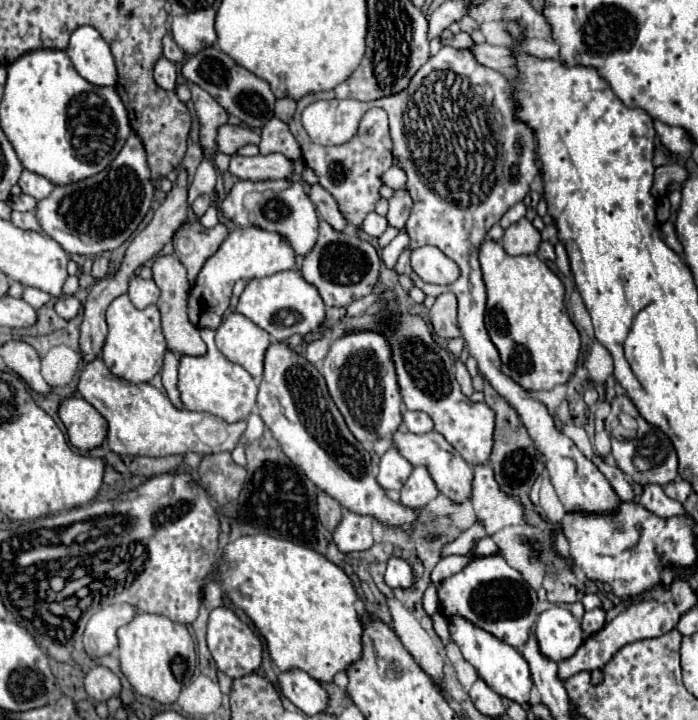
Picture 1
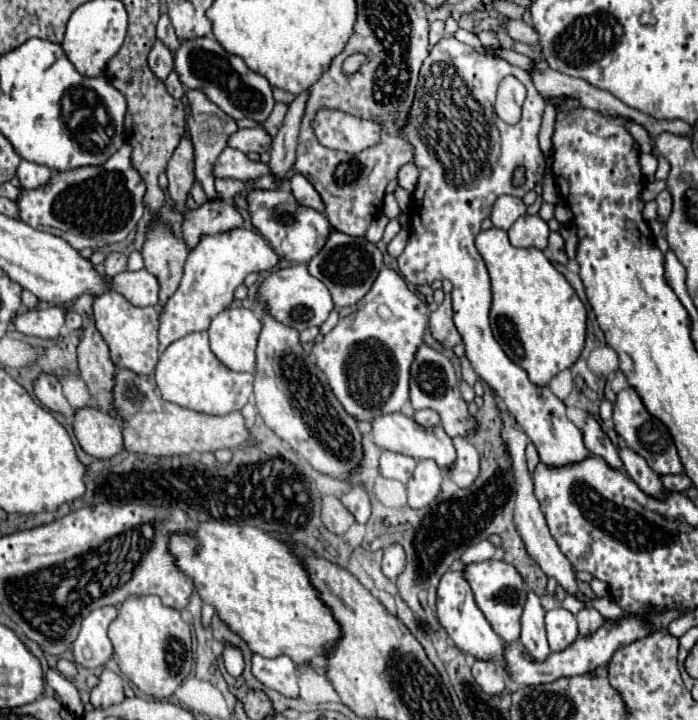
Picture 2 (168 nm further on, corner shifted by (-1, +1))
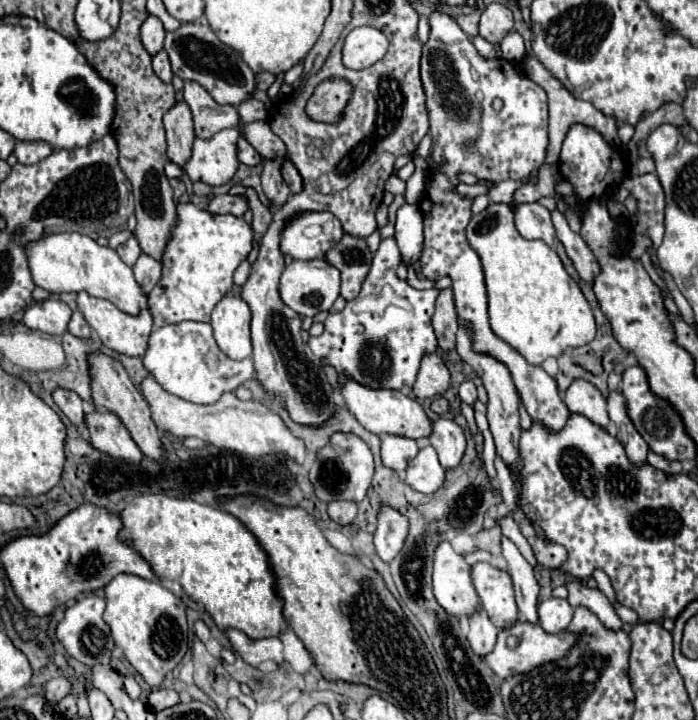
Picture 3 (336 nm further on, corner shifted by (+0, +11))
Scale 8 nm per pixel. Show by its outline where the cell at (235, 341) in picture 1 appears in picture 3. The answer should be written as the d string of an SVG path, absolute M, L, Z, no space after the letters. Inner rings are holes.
M224 297L212 311L214 339L230 359L252 355L250 343L250 309L240 297Z

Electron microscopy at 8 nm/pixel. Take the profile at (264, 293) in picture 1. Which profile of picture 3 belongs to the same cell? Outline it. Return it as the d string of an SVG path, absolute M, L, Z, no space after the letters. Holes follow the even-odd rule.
M326 259L292 261L280 277L280 297L302 317L314 317L318 311L328 311L340 295L340 271L328 265Z

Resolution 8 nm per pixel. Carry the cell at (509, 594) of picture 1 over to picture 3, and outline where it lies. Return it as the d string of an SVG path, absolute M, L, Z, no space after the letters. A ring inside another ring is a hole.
M476 563L472 567L472 583L490 621L498 629L512 627L518 617L518 607L508 571L496 569L490 563Z

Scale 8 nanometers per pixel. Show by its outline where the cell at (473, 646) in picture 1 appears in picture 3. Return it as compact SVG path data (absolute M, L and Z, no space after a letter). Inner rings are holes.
M442 541L434 553L434 597L456 617L478 611L478 593L470 579L470 565L458 555L448 541Z

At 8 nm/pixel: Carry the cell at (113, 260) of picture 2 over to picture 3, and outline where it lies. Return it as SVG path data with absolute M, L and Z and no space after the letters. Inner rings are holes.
M132 237L132 239L128 239L126 243L122 243L122 245L118 245L118 249L116 249L116 253L120 255L120 259L126 263L126 265L134 265L136 263L136 259L140 257L140 253L142 253L142 249L140 249L140 245L138 245L138 241Z

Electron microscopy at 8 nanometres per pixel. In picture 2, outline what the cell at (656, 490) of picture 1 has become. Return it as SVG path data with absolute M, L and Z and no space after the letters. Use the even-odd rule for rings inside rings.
M621 447L619 457L625 465L627 475L637 483L637 487L641 487L643 493L647 493L649 497L655 497L655 499L665 499L665 489L661 487L659 475L647 465L647 461L643 457L639 457L637 453L633 453L627 447Z

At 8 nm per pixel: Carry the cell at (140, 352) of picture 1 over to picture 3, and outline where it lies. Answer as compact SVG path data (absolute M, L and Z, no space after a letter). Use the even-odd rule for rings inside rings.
M78 293L78 311L84 315L84 319L88 321L88 325L96 331L96 335L100 337L100 341L110 347L116 353L124 353L124 355L134 355L134 357L142 357L148 345L148 337L152 331L152 315L148 309L140 311L138 317L132 317L120 309L116 309L116 305L112 305L108 299L98 299L92 297L88 293Z

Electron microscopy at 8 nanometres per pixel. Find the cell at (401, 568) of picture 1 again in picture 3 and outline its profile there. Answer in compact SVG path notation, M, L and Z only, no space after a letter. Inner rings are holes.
M382 505L378 509L378 527L374 533L374 547L382 561L390 563L402 549L408 535L408 519L394 507Z

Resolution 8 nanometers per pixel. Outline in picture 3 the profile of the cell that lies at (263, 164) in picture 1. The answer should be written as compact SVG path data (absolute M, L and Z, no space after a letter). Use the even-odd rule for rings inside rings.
M224 129L210 139L194 139L192 155L184 165L190 181L202 181L208 185L224 185L228 183L236 169L236 129Z

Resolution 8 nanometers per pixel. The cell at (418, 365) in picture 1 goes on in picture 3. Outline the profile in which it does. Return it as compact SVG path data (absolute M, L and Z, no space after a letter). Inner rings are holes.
M430 353L422 359L416 383L414 383L414 395L424 397L438 397L444 395L450 385L450 373L442 359L436 353Z

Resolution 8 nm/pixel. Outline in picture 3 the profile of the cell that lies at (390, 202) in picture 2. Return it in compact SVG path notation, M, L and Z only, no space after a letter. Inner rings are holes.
M402 205L396 215L396 243L402 255L402 263L414 263L420 259L420 249L424 249L424 213L418 205Z

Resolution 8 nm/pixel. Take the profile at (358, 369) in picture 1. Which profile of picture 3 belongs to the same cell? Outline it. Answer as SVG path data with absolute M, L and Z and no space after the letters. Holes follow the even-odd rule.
M382 239L360 295L354 301L348 301L344 311L328 315L324 333L320 337L310 337L308 341L308 347L318 359L326 359L340 375L348 375L374 389L412 387L422 357L438 349L430 323L438 289L418 291L410 287L396 277L398 265L400 251L396 239Z

